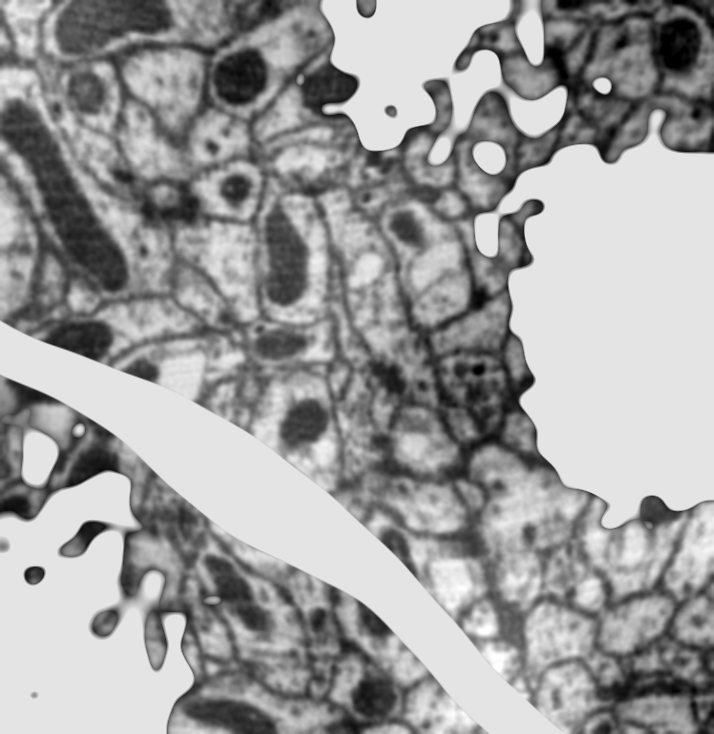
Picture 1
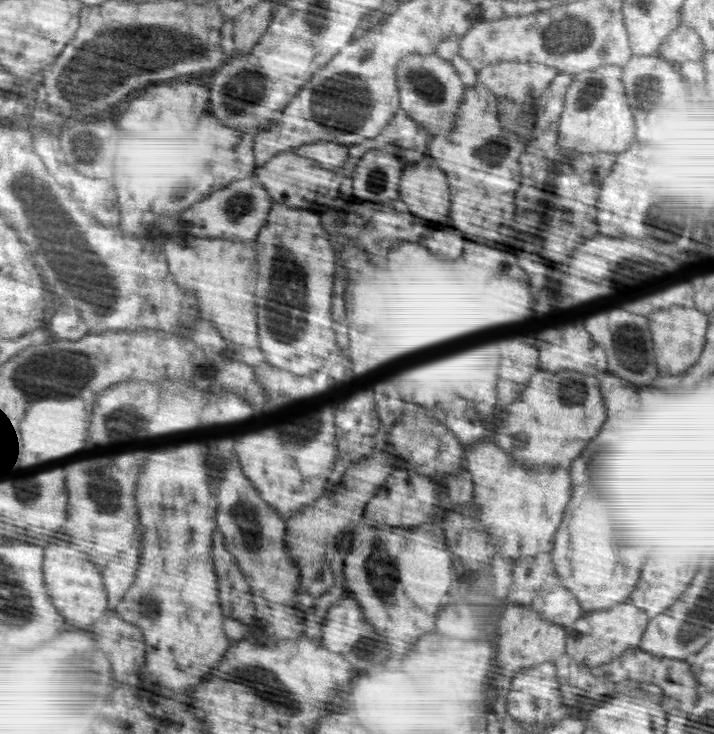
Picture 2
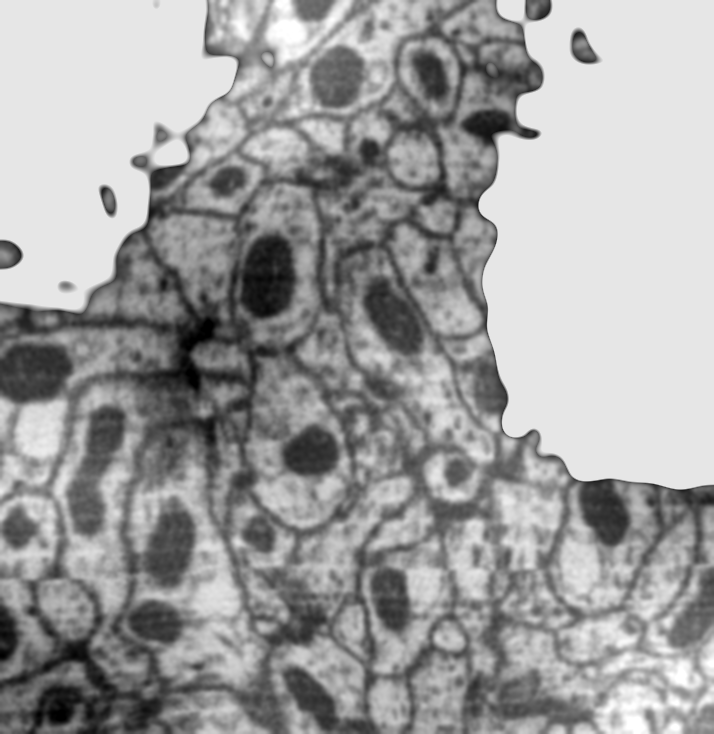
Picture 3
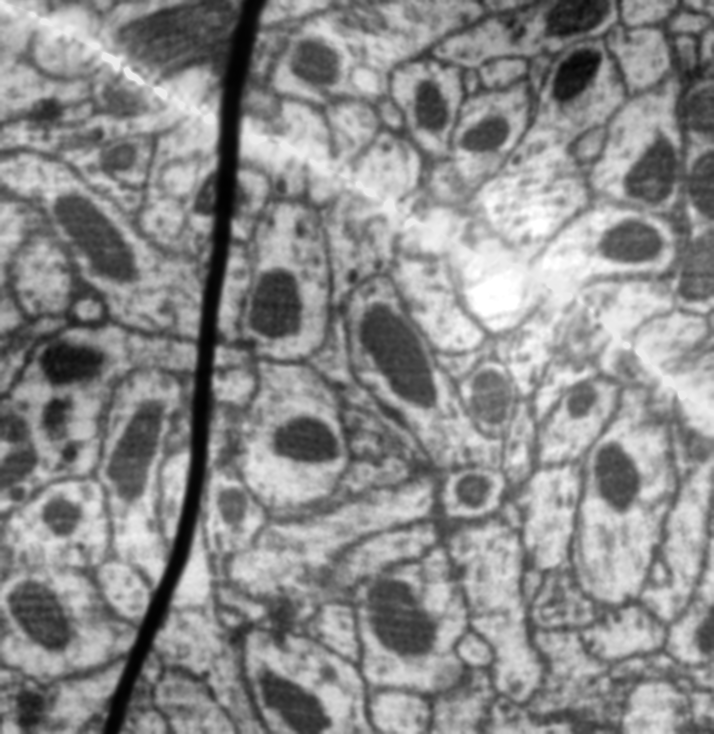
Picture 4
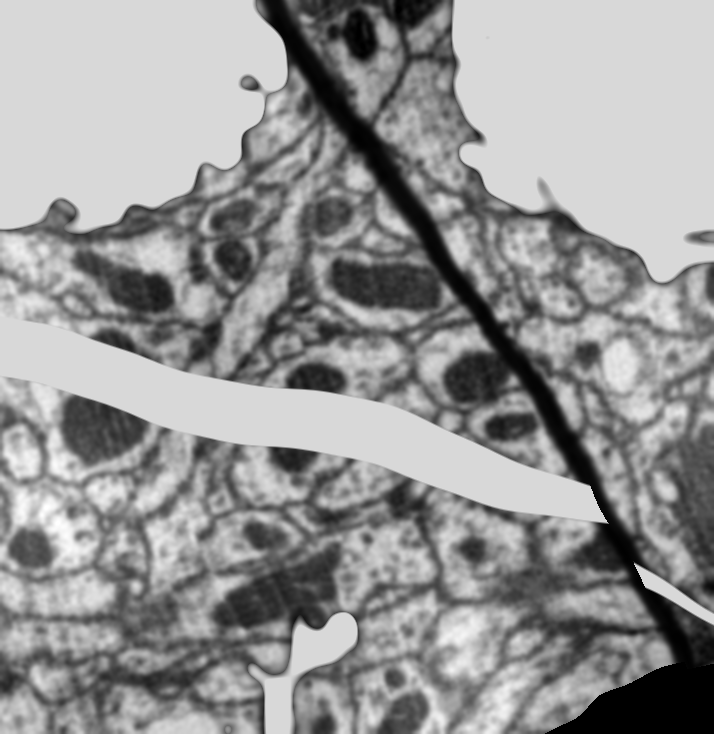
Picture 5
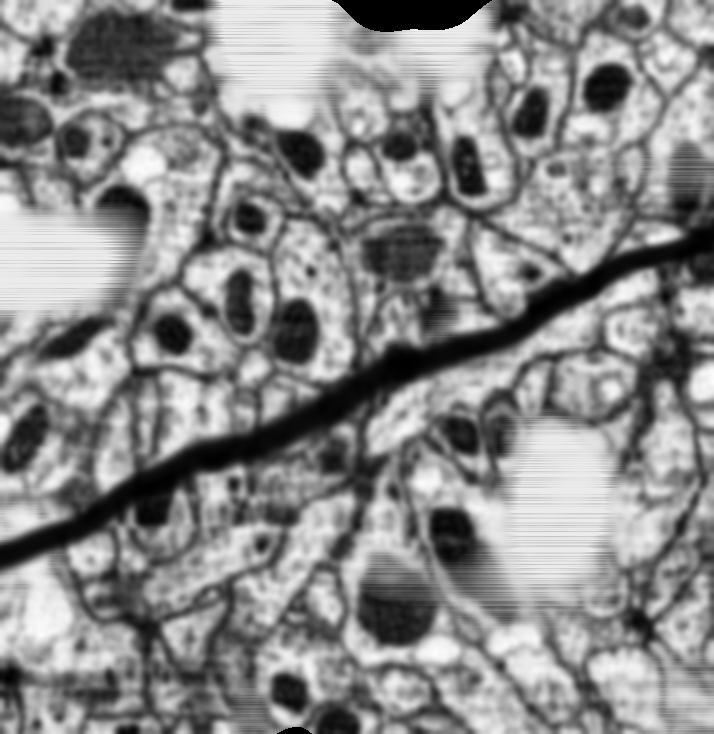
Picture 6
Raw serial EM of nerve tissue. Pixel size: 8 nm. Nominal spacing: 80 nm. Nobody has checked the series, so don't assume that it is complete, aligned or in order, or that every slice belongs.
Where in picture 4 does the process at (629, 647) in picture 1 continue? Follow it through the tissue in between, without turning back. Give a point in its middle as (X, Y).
(633, 631)

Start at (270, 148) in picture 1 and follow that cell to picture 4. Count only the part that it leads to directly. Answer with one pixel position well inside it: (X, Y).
(309, 130)

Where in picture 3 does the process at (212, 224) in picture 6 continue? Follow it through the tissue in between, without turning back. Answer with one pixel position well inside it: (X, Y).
(289, 155)

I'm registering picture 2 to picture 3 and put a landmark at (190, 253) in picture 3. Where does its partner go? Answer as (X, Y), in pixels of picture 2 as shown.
(209, 276)

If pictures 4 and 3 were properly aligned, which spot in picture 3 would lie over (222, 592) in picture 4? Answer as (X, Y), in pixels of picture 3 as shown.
(254, 602)

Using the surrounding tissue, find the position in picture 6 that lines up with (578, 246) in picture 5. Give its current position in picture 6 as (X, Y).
(399, 136)

